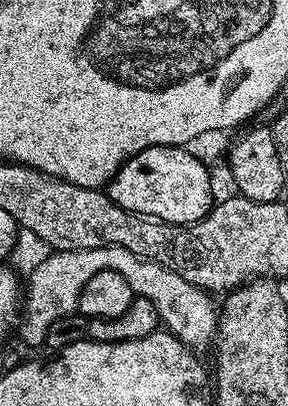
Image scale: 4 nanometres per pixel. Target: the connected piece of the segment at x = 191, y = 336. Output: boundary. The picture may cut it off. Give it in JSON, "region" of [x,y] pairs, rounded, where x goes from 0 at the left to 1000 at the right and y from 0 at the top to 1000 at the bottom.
{"region":[[[340,608],[337,613],[267,613],[264,618],[181,616],[177,628],[156,633],[156,643],[142,643],[142,653],[128,653],[128,663],[115,663],[108,677],[90,680],[87,724],[73,736],[73,783],[59,796],[69,830],[101,852],[146,857],[163,840],[170,800],[184,800],[184,791],[198,791],[212,781],[264,773],[281,712],[309,692],[309,682],[354,667],[420,672],[420,682],[434,682],[434,692],[448,692],[462,722],[479,734],[514,736],[531,751],[531,761],[545,761],[545,781],[580,823],[608,825],[639,850],[667,860],[736,852],[753,825],[753,746],[733,739],[743,734],[705,709],[674,707],[656,692],[642,692],[642,682],[573,663],[556,648],[538,648],[524,638],[497,638],[483,628],[448,623],[448,613],[420,613],[417,608]]]}

